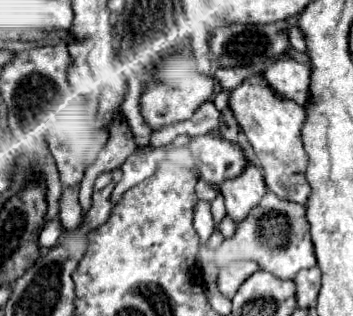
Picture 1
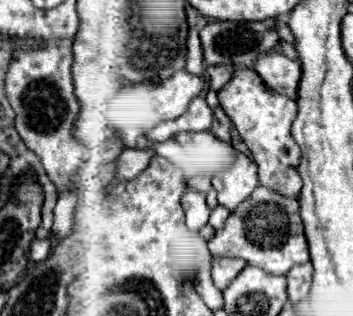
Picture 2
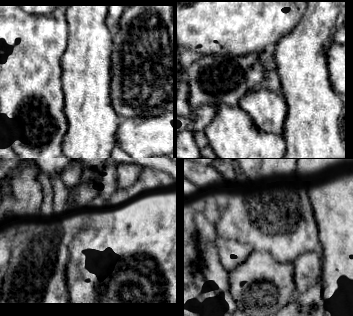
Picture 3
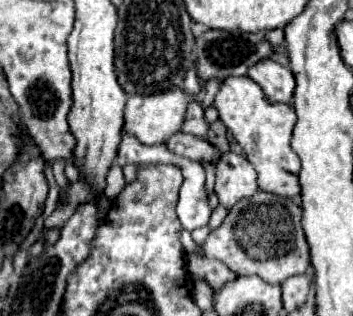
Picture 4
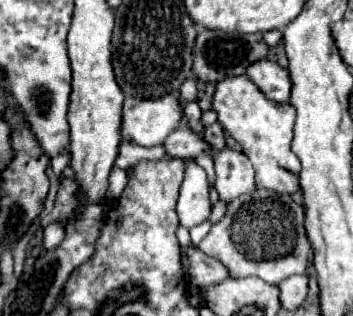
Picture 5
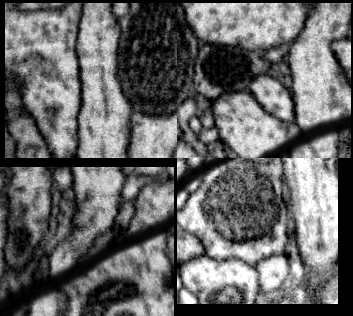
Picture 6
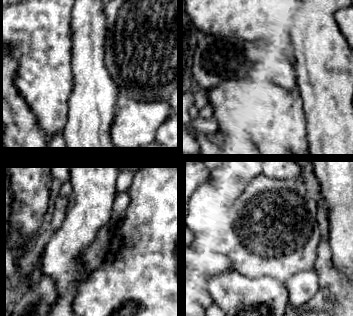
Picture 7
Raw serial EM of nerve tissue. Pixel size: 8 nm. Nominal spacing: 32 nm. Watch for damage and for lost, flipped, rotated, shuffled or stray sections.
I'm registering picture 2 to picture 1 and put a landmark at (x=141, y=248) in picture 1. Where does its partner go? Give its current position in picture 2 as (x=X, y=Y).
(x=134, y=244)

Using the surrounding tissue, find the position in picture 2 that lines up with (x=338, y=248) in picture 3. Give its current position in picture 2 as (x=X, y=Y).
(x=328, y=262)

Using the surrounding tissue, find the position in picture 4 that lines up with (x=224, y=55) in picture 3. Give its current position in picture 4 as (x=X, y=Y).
(x=236, y=30)

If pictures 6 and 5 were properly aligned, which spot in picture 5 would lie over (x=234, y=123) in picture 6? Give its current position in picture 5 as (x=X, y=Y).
(x=230, y=108)

